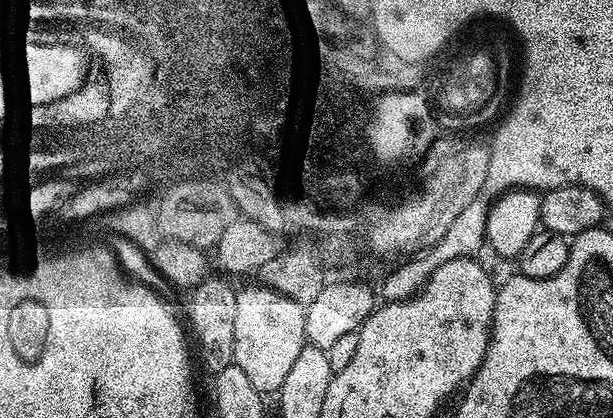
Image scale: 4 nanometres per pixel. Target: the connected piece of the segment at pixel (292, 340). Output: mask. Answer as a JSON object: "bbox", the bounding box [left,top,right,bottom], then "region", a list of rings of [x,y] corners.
{"bbox":[233,285,306,392],"region":[[[268,285],[237,291],[233,363],[247,373],[248,380],[257,391],[280,392],[287,373],[291,373],[291,365],[295,365],[295,357],[299,357],[306,345],[305,307],[302,304]]]}

